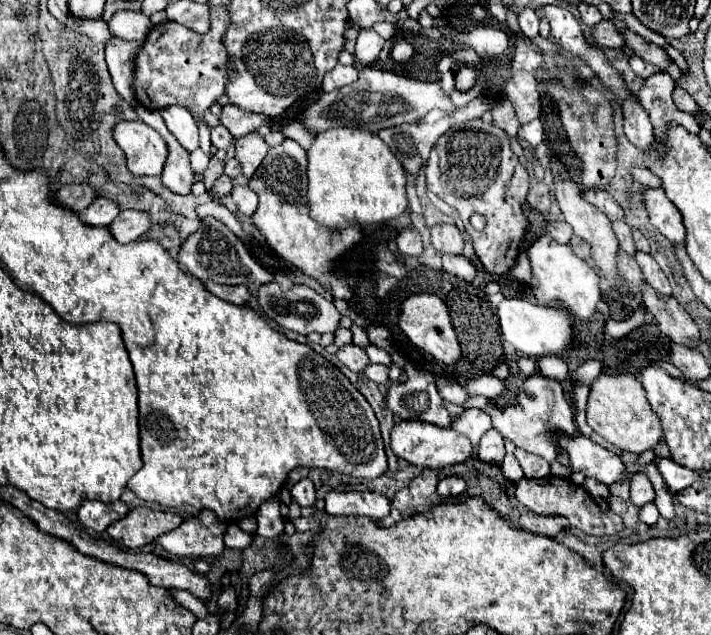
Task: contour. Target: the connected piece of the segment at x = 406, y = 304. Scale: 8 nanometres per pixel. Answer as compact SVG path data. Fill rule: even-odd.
M420 293L412 294L401 305L399 313L399 327L405 331L405 335L411 339L413 345L423 349L425 353L433 355L435 359L453 365L457 359L461 358L461 347L457 343L455 330L449 317L449 311L445 303L437 295Z

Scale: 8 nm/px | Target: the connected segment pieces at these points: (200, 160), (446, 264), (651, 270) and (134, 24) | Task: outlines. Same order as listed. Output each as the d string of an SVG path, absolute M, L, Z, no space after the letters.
M195 149L193 153L191 153L191 165L193 165L193 171L195 173L205 173L205 169L207 169L207 163L209 163L209 157L201 151L201 149Z
M443 255L443 271L447 271L449 275L455 275L463 281L471 281L475 277L475 267L471 265L471 261L467 257L451 257L451 255Z
M637 251L635 253L635 261L639 263L639 267L643 269L645 273L645 281L649 283L649 287L659 293L659 295L671 295L671 287L669 287L669 281L665 277L665 273L659 269L657 261L653 259L651 253L643 253L643 251Z
M119 11L109 21L109 29L113 35L119 35L123 39L137 39L143 25L143 17L133 11Z

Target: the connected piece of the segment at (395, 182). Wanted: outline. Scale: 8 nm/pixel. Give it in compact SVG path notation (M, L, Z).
M337 127L319 133L307 151L307 195L311 217L329 229L377 225L407 211L405 169L377 133Z

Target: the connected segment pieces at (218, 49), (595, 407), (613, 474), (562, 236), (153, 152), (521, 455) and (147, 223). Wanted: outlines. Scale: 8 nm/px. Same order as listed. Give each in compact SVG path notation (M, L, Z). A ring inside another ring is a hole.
M211 7L211 29L205 35L199 35L191 29L185 29L179 23L167 21L155 25L141 53L135 59L135 89L137 99L147 109L163 109L169 105L183 105L191 111L195 121L205 121L205 111L211 109L213 103L221 95L225 95L225 85L229 79L229 53L223 43L227 27L231 25L227 7Z
M601 375L591 383L591 395L587 403L587 423L603 439L619 447L621 451L641 455L647 449L655 449L663 439L659 417L655 417L651 405L647 405L647 393L633 375Z
M579 435L575 439L559 437L559 445L569 453L569 461L573 471L579 471L587 477L595 477L605 485L615 485L627 481L631 485L633 475L627 473L621 457L591 439Z
M555 221L555 225L549 223L547 231L549 231L549 235L551 235L555 241L559 241L559 243L569 243L571 237L573 237L573 229L571 229L571 225L567 225L565 221Z
M143 121L115 125L115 141L127 155L127 167L135 175L161 175L167 161L167 143Z
M515 449L515 457L519 459L523 473L527 477L548 477L550 475L550 464L538 455Z
M127 209L119 213L119 217L109 225L109 229L119 243L131 243L135 239L141 239L151 229L151 215L145 211Z

